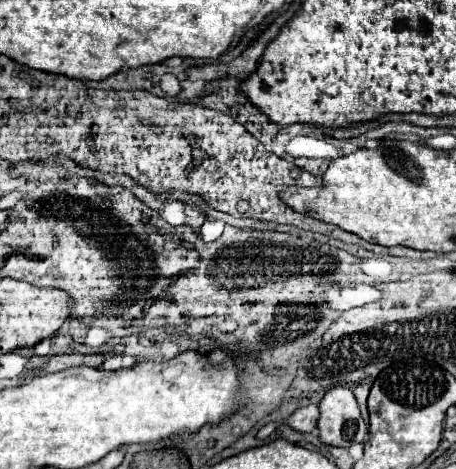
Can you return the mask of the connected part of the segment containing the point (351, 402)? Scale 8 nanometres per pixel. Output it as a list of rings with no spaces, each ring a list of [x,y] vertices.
[[[348,387],[330,389],[320,401],[320,441],[336,447],[364,443],[368,425],[364,423],[356,397]]]

